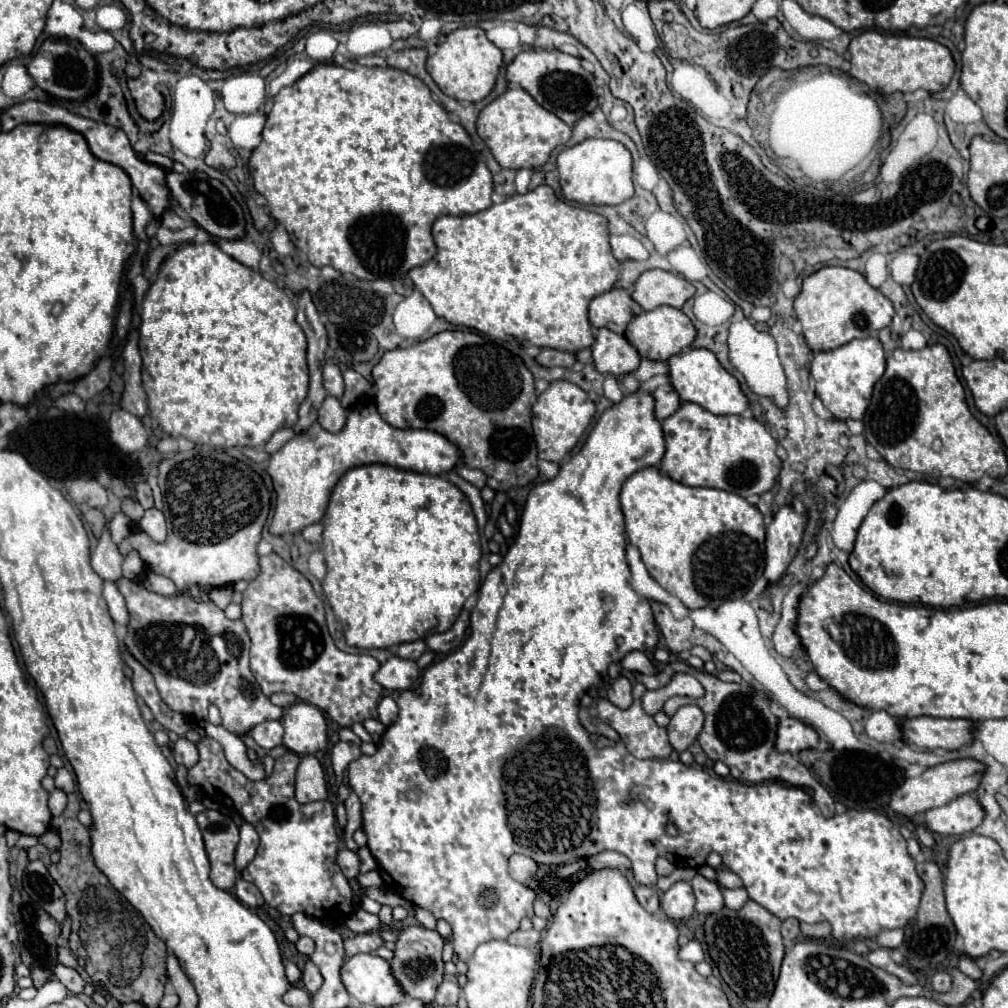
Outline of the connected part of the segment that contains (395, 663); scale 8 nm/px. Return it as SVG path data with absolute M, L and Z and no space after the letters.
M391 656L381 668L375 672L375 682L379 682L387 690L409 690L415 686L419 678L419 668L413 660L403 660Z

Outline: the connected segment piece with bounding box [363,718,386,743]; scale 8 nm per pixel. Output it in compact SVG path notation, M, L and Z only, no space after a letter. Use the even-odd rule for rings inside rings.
M373 718L365 720L363 725L371 735L373 741L378 743L381 740L381 736L383 736L386 727L380 722L380 720Z

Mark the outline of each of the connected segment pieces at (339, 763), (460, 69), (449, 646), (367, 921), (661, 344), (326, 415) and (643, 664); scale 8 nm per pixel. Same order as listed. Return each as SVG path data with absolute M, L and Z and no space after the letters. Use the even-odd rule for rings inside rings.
M337 742L331 750L331 756L333 756L333 770L337 776L343 774L343 770L361 756L361 750L357 744L351 744L351 742Z
M469 26L469 28L457 28L445 36L445 42L441 42L437 52L429 56L427 70L435 80L435 84L443 90L443 94L455 100L479 102L495 86L501 62L503 62L501 50L491 40L487 40L485 32L477 26Z
M463 612L463 616L461 616L447 632L427 636L427 638L425 638L427 648L429 648L431 652L435 652L435 654L447 654L447 652L459 648L461 642L463 642L463 638L465 638L465 628L467 628L467 624L469 624L469 614Z
M357 908L357 910L345 920L345 924L347 924L353 932L357 932L357 934L361 934L361 932L371 932L371 930L379 930L379 928L381 928L381 922L379 922L377 914L369 914L369 912L365 912L363 908Z
M659 306L651 312L641 312L639 316L635 316L635 320L631 320L631 324L625 330L625 338L639 352L641 358L669 360L671 356L681 354L685 348L693 344L695 328L681 310L671 308L671 306Z
M327 396L319 408L319 424L327 432L339 432L345 426L345 410L335 396Z
M631 652L631 654L627 654L627 656L621 660L621 666L623 666L625 670L631 670L631 672L639 670L639 672L643 672L643 674L655 674L655 672L659 672L657 666L655 666L643 652Z

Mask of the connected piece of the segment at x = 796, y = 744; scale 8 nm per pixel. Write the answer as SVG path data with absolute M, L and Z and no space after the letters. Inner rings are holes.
M783 718L777 724L777 738L775 738L775 748L779 752L791 752L797 754L805 748L815 748L819 742L817 732L803 724L801 720L793 718Z

